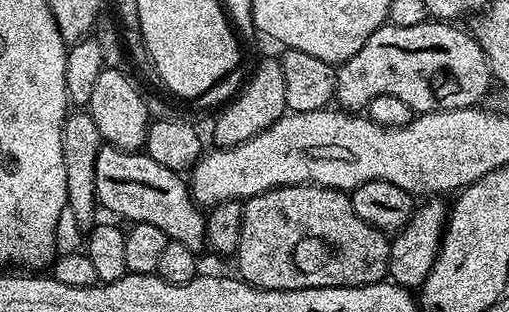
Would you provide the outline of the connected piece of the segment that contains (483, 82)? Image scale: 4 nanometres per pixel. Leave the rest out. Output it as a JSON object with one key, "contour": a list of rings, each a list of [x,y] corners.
{"contour":[[[427,20],[420,24],[412,24],[412,28],[400,28],[399,26],[385,25],[356,52],[347,62],[337,67],[338,93],[336,102],[341,109],[347,112],[362,112],[369,107],[376,96],[391,94],[396,100],[404,100],[411,112],[418,114],[430,114],[433,110],[465,110],[479,105],[478,102],[490,90],[492,77],[489,68],[489,60],[485,52],[471,33],[457,30],[457,25],[449,21]]]}

